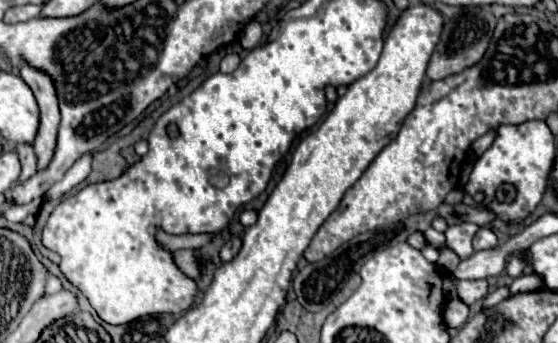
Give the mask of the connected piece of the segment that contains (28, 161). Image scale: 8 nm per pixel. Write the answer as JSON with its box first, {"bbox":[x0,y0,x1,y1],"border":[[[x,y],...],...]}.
{"bbox":[16,144,38,182],"border":[[[20,144],[16,148],[18,156],[20,156],[20,162],[22,162],[22,174],[18,178],[18,182],[24,182],[28,180],[28,176],[32,176],[36,170],[38,170],[38,158],[36,158],[36,152],[34,152],[34,146],[32,144]]]}

